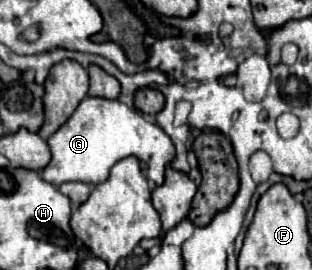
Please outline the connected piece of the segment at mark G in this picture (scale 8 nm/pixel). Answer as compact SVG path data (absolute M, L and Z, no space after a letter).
M85 97L69 121L61 125L61 129L57 129L47 143L51 147L51 161L41 171L41 177L51 185L61 185L67 181L97 185L109 177L109 171L117 161L129 155L139 159L141 171L147 179L161 185L165 179L165 167L175 159L175 145L161 127L149 121L141 111L129 109L117 99L103 97Z

